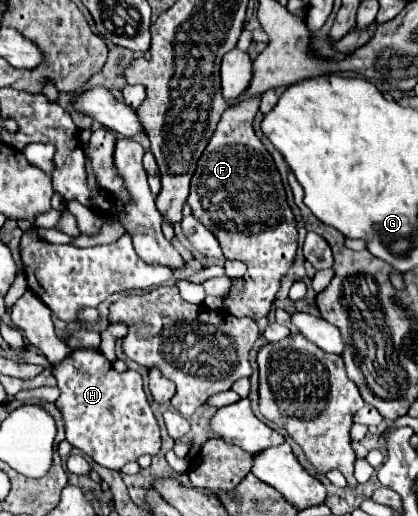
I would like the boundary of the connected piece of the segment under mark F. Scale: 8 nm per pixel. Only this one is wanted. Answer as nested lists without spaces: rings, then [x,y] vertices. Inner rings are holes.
[[[260,97],[246,99],[234,107],[228,107],[218,121],[218,127],[214,135],[210,137],[200,161],[198,169],[190,183],[190,195],[186,199],[186,205],[192,209],[192,215],[218,239],[224,257],[226,259],[240,259],[248,265],[248,271],[244,275],[246,287],[238,295],[236,301],[224,301],[224,309],[230,311],[234,317],[250,317],[254,321],[268,315],[276,293],[280,291],[282,277],[288,273],[288,269],[294,265],[296,249],[298,249],[298,229],[294,213],[286,201],[284,185],[280,179],[280,173],[274,165],[274,159],[266,151],[266,147],[260,143],[252,129],[254,115],[258,111]]]

